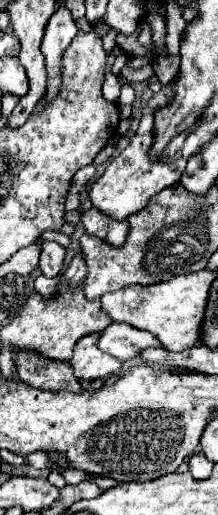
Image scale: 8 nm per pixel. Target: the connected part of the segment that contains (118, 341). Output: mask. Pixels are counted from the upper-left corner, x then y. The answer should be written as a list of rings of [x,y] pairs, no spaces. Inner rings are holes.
[[[122,323],[108,325],[100,337],[100,349],[112,353],[120,361],[134,359],[148,347],[160,347],[158,339],[152,333],[138,331]]]

